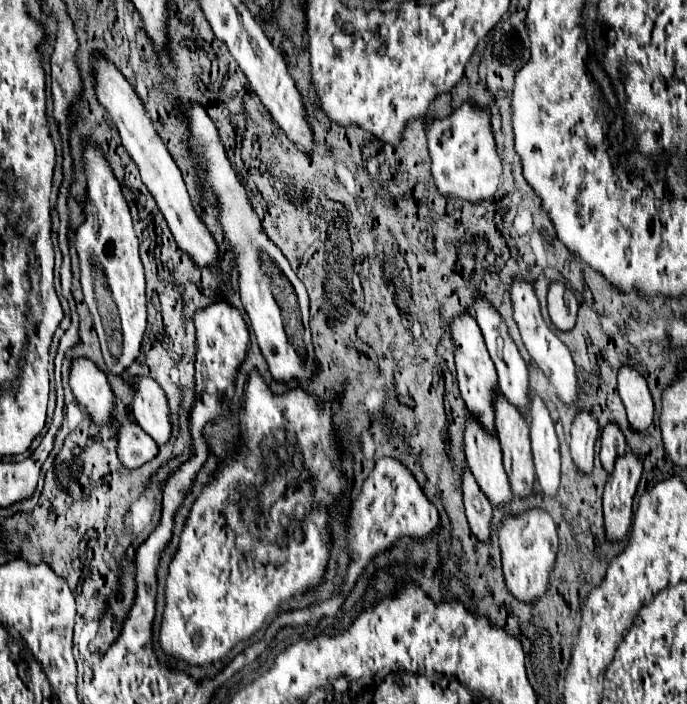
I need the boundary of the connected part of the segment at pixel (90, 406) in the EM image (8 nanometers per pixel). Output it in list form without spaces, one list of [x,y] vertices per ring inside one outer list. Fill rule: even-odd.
[[[75,358],[69,374],[71,392],[99,428],[109,428],[115,420],[115,394],[107,374],[89,358]]]

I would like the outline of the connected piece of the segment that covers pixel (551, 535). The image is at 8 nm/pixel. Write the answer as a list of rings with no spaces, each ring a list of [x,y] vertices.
[[[533,508],[519,516],[503,518],[503,526],[497,526],[497,538],[503,554],[503,572],[509,592],[523,604],[535,606],[551,590],[551,574],[557,560],[557,530],[551,516]]]

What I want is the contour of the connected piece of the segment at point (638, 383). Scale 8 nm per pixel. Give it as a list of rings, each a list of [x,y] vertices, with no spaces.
[[[623,366],[619,370],[617,378],[619,378],[617,390],[627,408],[627,418],[631,422],[631,426],[641,434],[649,432],[649,428],[653,426],[655,406],[653,406],[653,398],[649,394],[645,378],[641,378],[637,374],[637,370],[633,370],[629,366]]]

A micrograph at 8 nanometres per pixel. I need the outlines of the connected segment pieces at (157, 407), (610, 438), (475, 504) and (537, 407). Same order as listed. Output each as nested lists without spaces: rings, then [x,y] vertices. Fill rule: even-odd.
[[[133,378],[133,416],[137,424],[157,442],[165,444],[171,436],[167,398],[161,386],[151,378]]]
[[[609,424],[601,434],[601,450],[599,450],[599,460],[607,474],[611,474],[611,470],[615,470],[615,458],[619,458],[619,454],[623,454],[623,452],[627,452],[625,436],[617,426]]]
[[[471,472],[463,474],[463,502],[465,502],[465,514],[473,534],[477,536],[479,542],[489,544],[495,536],[493,506],[485,498],[485,494],[479,490]]]
[[[531,392],[531,448],[535,458],[535,470],[541,490],[547,498],[557,498],[561,486],[561,454],[555,434],[555,424],[545,408],[545,404]]]

